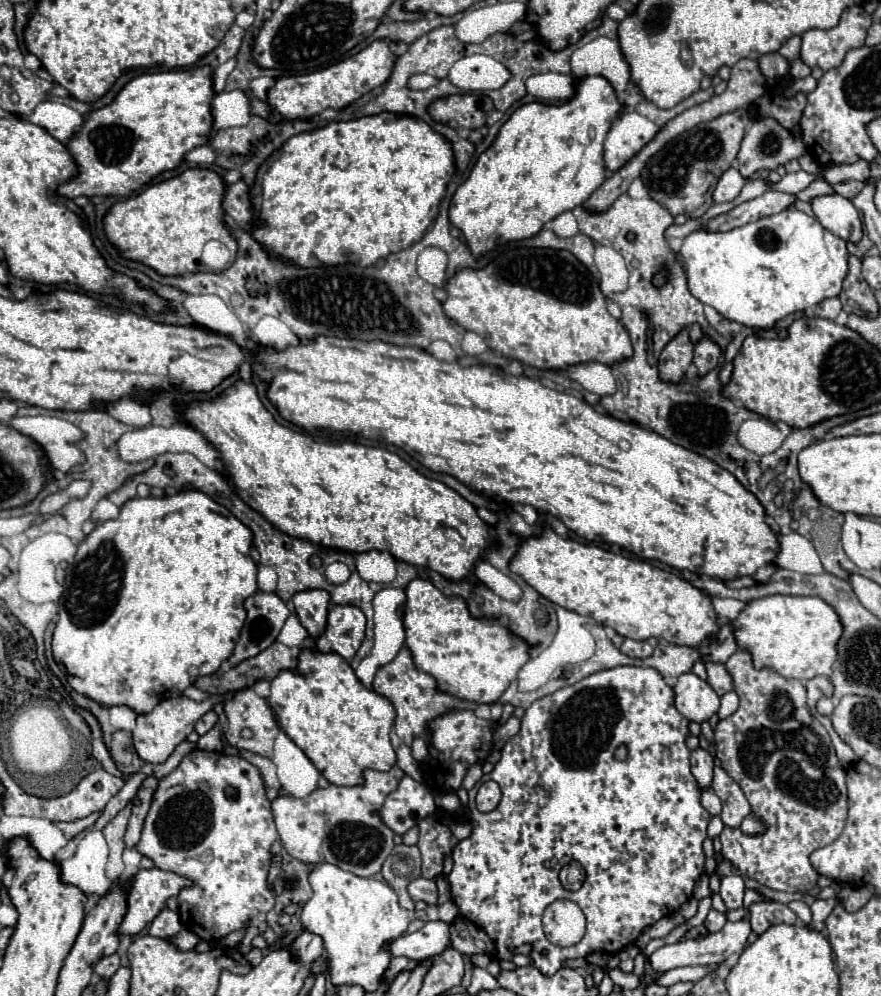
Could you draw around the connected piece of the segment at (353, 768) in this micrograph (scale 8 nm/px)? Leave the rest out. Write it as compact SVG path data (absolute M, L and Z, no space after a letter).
M302 650L300 656L298 656L298 668L296 672L292 670L282 670L272 682L270 682L270 698L268 698L268 704L278 712L278 718L280 718L280 724L284 728L284 732L288 734L288 738L314 762L314 766L320 770L320 774L334 786L362 786L364 784L364 770L378 770L378 772L388 772L394 764L396 764L396 752L390 744L390 730L394 726L394 708L390 704L388 698L376 694L374 690L368 690L356 676L354 676L354 670L350 668L350 664L340 656L340 654L322 654L322 652L312 652L312 650Z

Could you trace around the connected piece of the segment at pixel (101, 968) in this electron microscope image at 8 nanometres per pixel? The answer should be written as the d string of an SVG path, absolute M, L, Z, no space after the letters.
M112 954L112 956L102 958L102 960L96 964L94 974L96 974L98 978L110 980L110 978L116 974L116 970L118 970L118 968L120 968L120 958L118 958L118 954Z

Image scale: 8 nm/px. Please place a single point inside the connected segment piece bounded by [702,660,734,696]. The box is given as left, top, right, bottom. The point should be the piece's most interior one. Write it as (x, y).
(717, 678)

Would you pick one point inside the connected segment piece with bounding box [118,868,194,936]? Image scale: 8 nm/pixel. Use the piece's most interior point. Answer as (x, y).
(149, 891)

